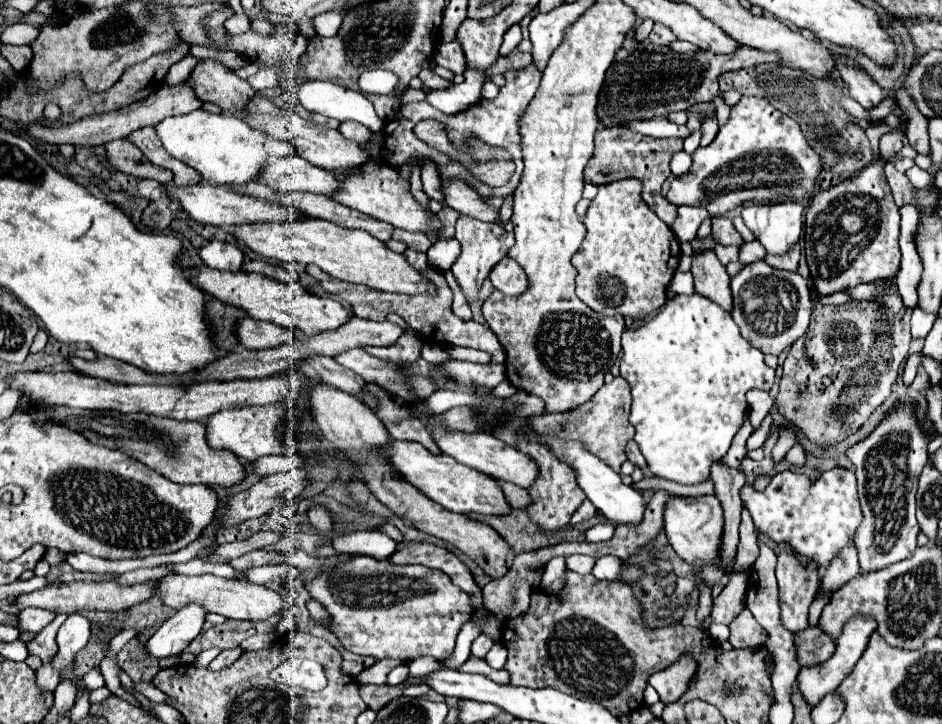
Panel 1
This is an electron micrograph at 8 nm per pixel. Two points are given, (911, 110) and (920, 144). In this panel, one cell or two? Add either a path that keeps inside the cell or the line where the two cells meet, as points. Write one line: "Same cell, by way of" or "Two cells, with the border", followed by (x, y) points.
Same cell, by way of (922, 142)

